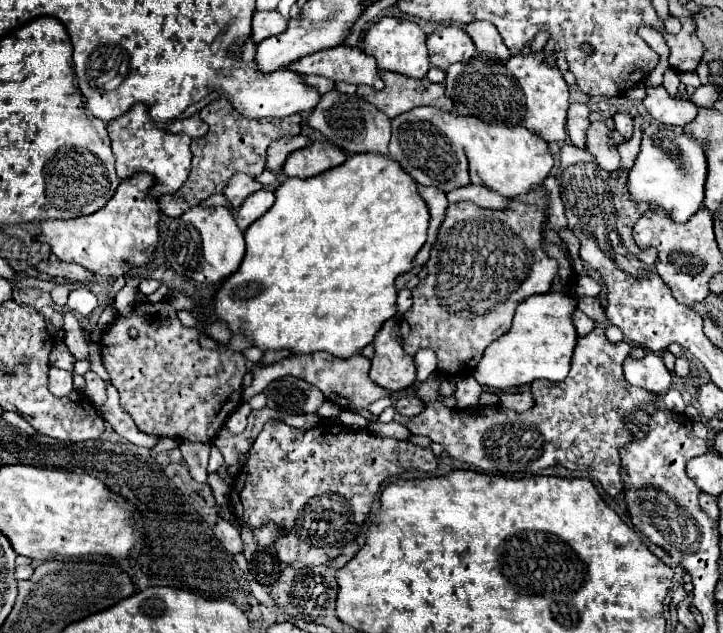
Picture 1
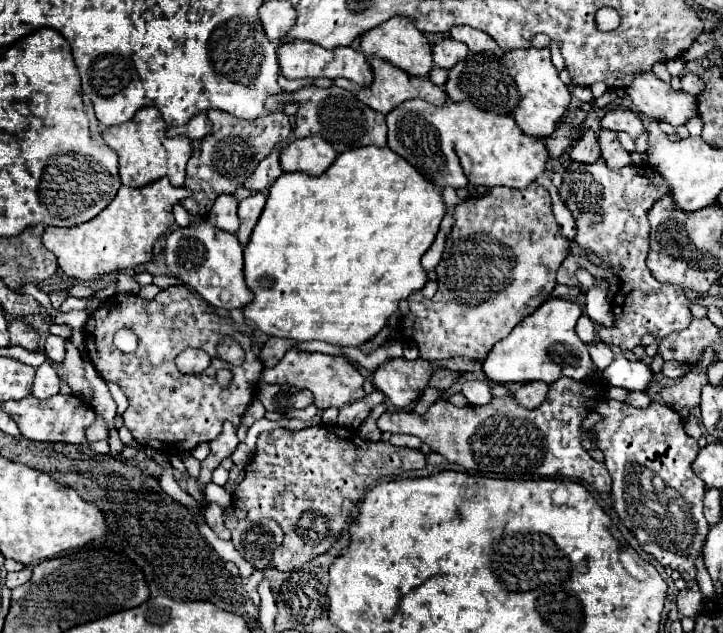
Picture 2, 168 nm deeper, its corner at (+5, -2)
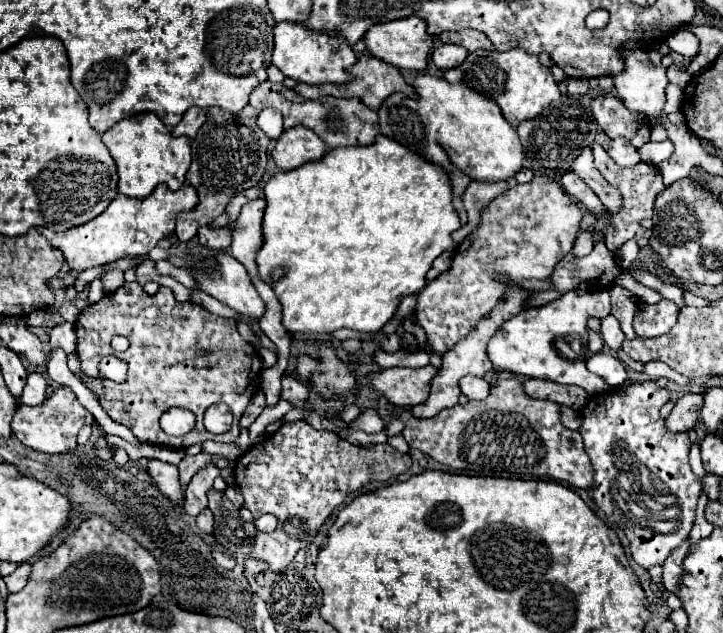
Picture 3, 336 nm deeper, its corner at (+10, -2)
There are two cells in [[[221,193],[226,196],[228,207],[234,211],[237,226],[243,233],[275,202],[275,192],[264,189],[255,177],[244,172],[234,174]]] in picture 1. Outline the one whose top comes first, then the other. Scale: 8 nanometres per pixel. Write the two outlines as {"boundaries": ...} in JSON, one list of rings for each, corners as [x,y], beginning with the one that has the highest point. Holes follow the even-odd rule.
{"boundaries":[[[[239,172],[232,176],[221,193],[226,196],[229,209],[235,212],[240,209],[250,194],[258,192],[260,189],[263,189],[263,186],[255,180],[255,177]]],[[[260,189],[254,192],[244,200],[242,206],[238,211],[235,211],[235,218],[237,226],[245,233],[245,230],[254,223],[254,221],[261,218],[275,202],[275,192],[267,189]]]]}

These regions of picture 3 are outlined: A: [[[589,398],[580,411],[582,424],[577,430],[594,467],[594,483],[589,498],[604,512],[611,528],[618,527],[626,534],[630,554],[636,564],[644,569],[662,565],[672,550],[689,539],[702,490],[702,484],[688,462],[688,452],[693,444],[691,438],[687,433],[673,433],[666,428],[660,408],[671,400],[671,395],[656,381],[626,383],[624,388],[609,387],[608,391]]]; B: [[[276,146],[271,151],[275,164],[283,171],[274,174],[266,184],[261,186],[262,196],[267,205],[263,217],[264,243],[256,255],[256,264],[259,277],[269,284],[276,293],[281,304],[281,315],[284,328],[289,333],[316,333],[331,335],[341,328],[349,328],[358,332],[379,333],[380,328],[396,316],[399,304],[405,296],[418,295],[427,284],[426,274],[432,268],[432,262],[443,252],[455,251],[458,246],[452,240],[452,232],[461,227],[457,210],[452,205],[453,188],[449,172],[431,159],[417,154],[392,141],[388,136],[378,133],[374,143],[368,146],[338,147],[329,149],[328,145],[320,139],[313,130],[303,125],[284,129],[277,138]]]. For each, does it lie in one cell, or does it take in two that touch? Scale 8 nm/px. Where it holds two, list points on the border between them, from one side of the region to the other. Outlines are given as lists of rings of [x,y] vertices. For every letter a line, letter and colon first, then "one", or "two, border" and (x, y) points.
A: one
B: two, border (329, 150), (318, 160), (307, 161), (294, 169), (283, 171)

